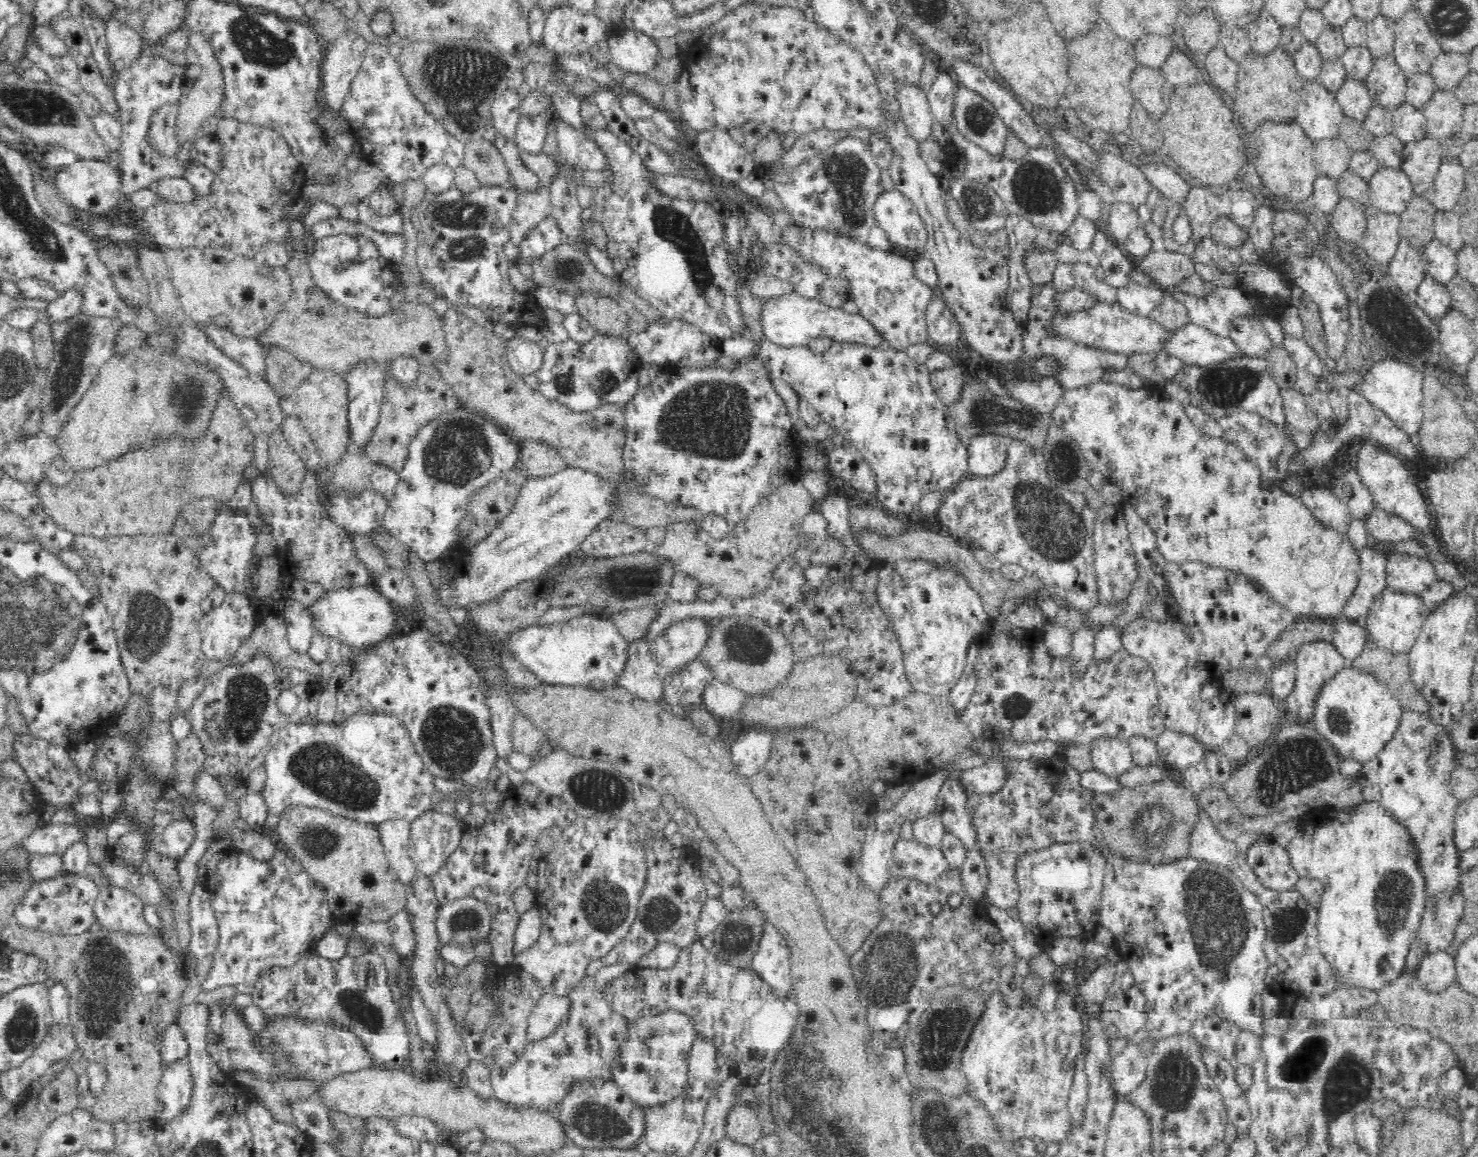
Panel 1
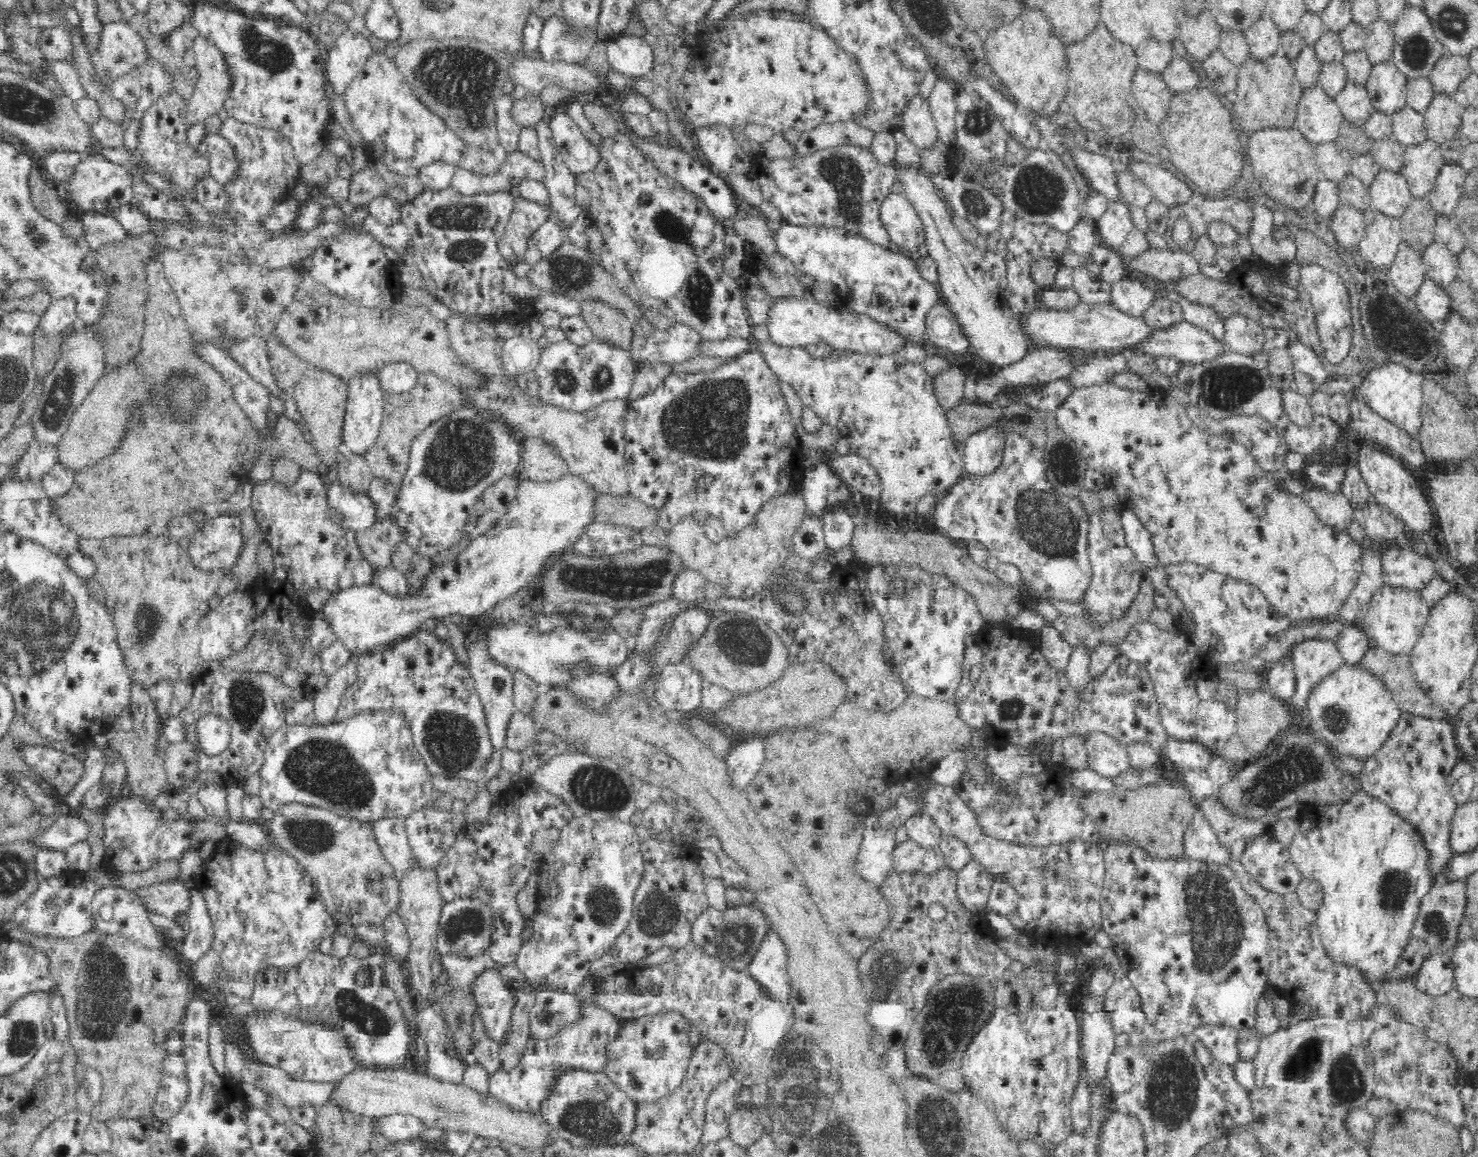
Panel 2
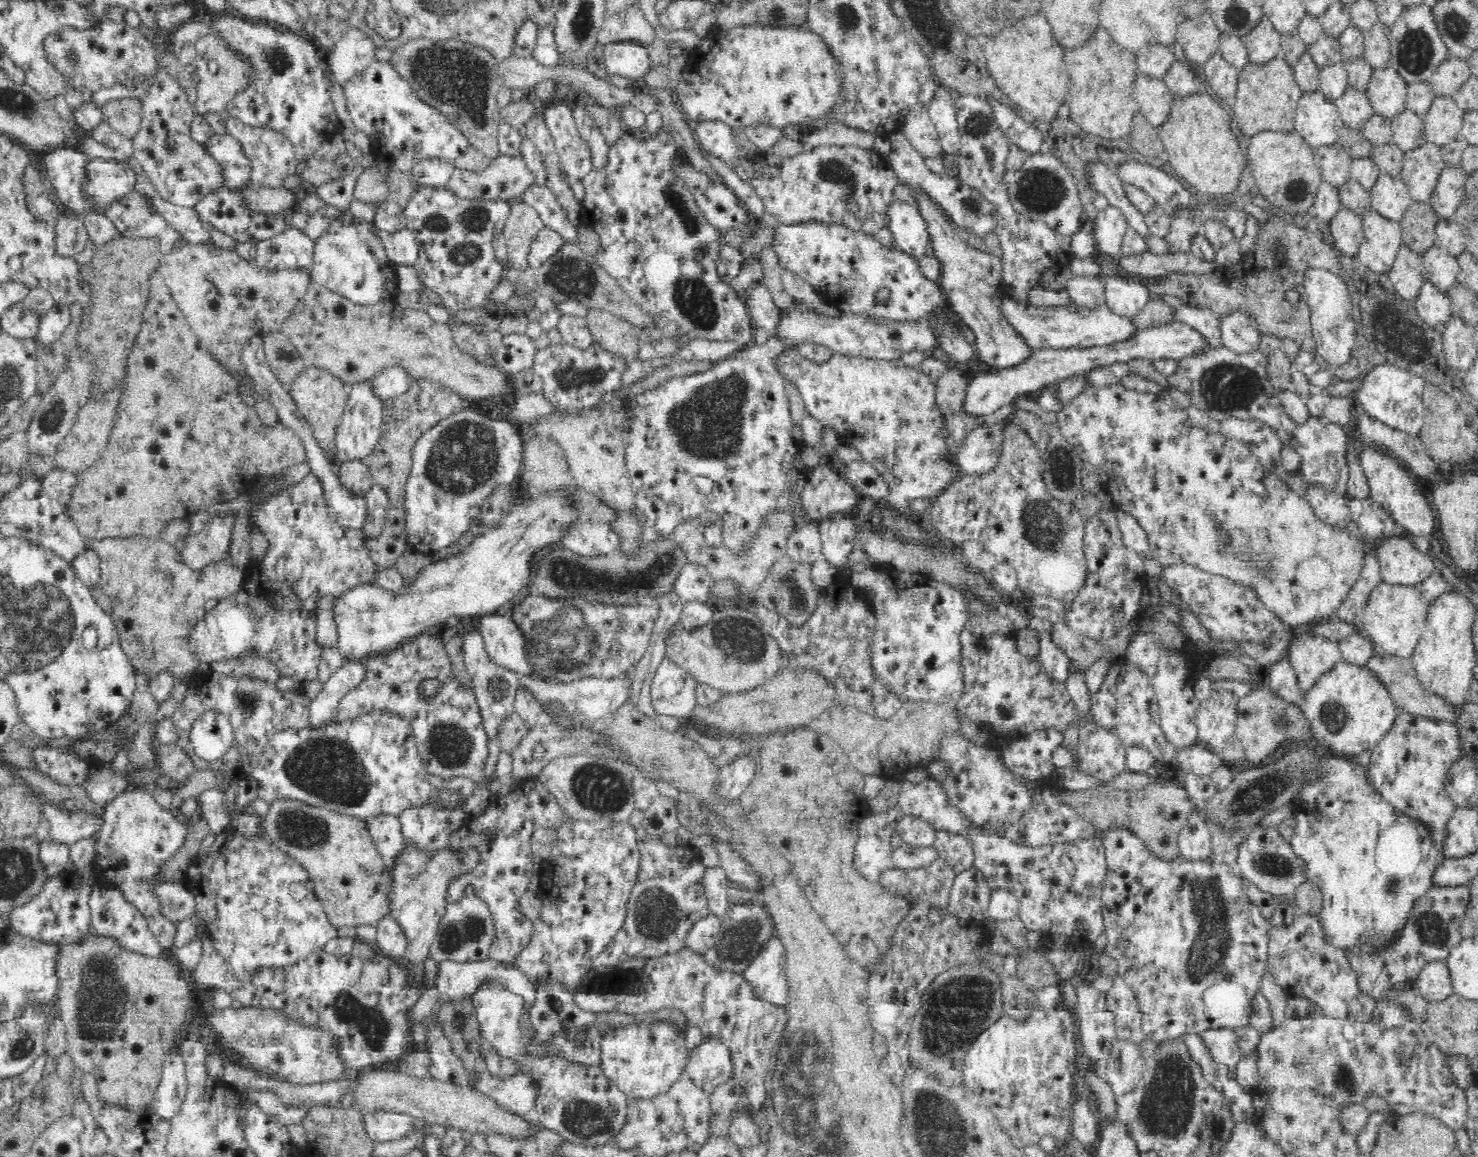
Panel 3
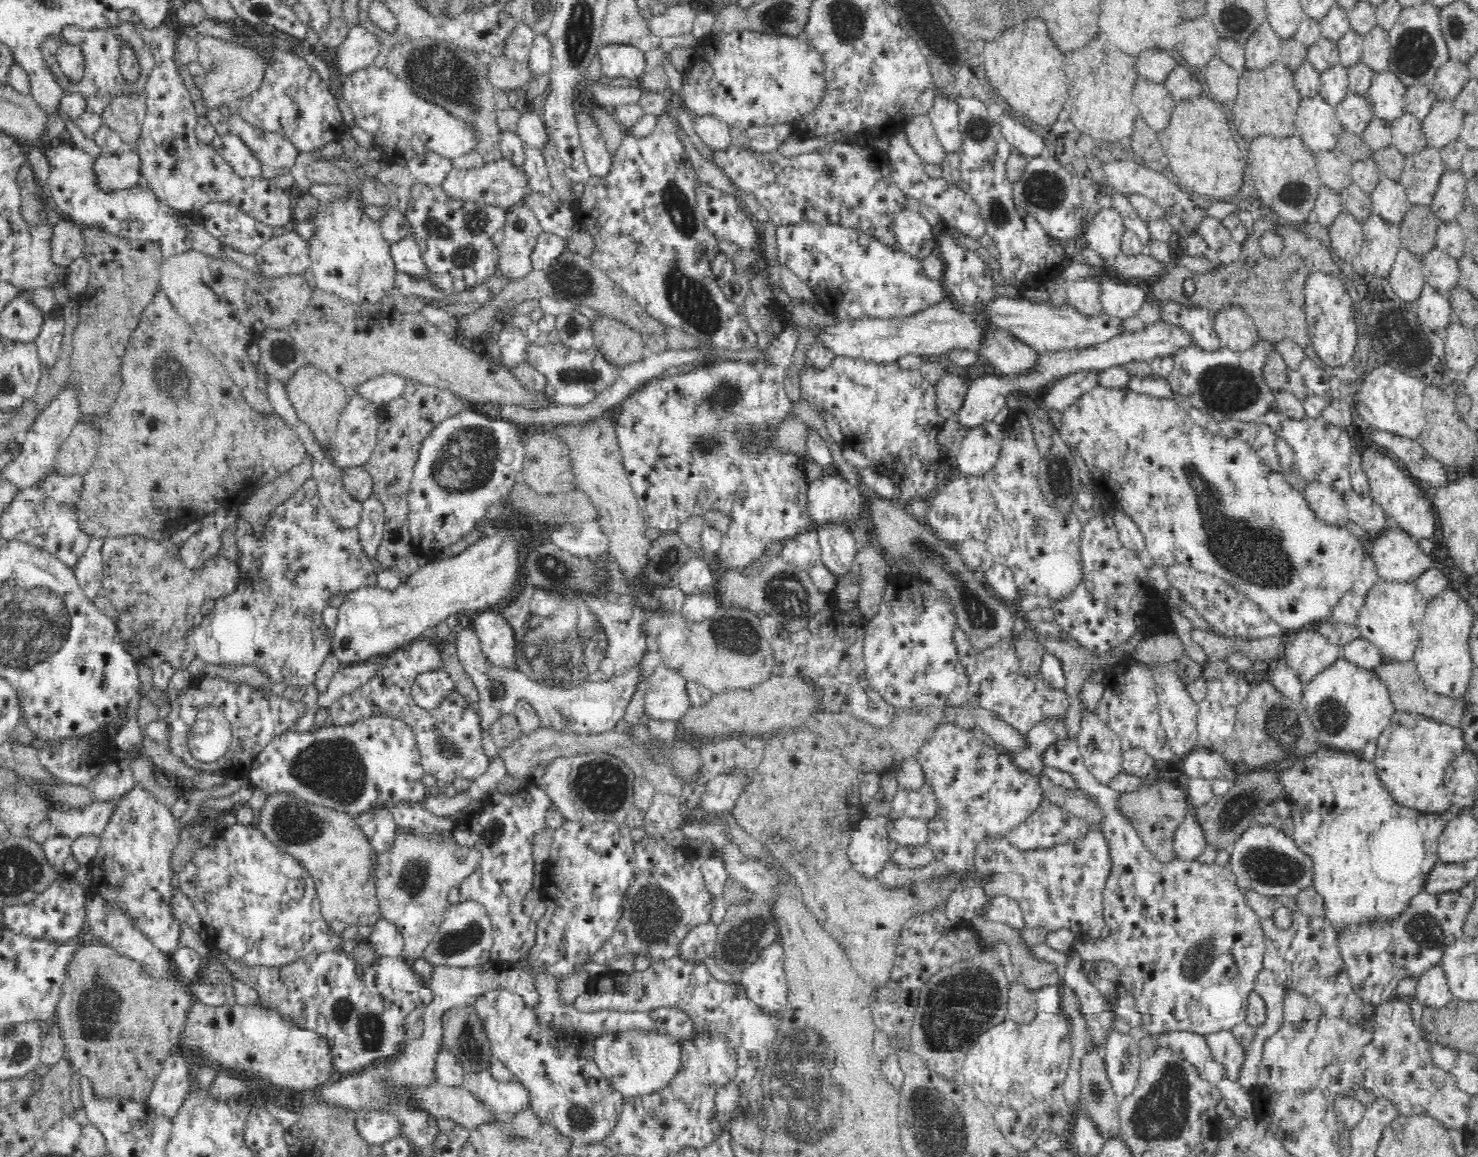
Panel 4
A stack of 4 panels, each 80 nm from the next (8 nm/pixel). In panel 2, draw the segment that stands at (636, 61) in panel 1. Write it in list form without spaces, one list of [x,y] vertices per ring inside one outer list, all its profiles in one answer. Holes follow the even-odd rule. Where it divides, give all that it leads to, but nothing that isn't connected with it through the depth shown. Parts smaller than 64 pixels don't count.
[[[622,35],[610,38],[607,42],[607,61],[614,66],[614,70],[638,76],[640,79],[653,70],[657,58],[651,40],[644,36]]]

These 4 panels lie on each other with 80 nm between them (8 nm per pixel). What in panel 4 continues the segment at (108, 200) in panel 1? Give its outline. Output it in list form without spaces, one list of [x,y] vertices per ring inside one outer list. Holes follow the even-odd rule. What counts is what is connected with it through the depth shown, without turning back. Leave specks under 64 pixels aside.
[[[135,151],[95,158],[92,170],[96,187],[106,195],[126,191],[143,183]]]

